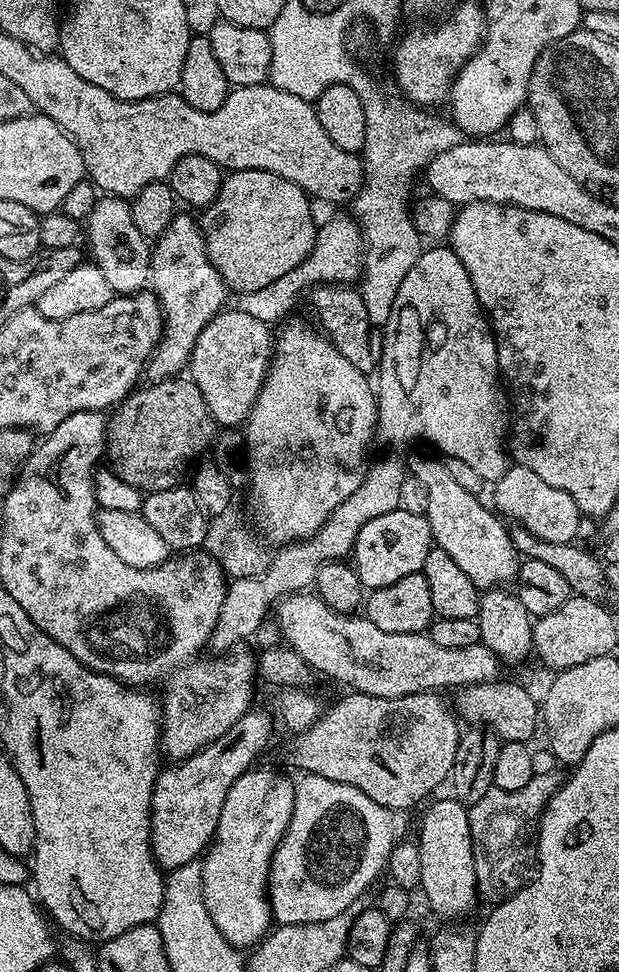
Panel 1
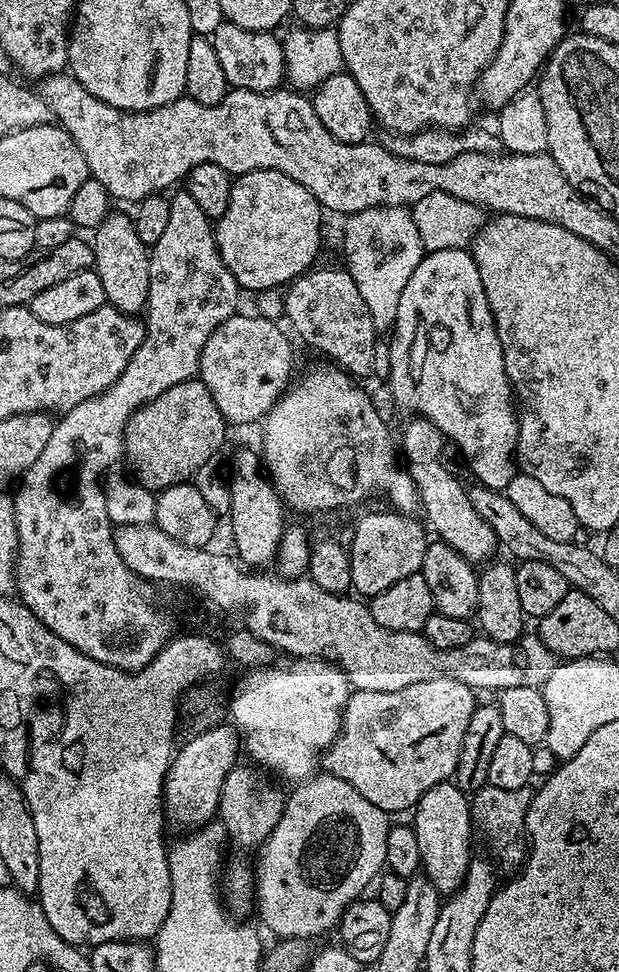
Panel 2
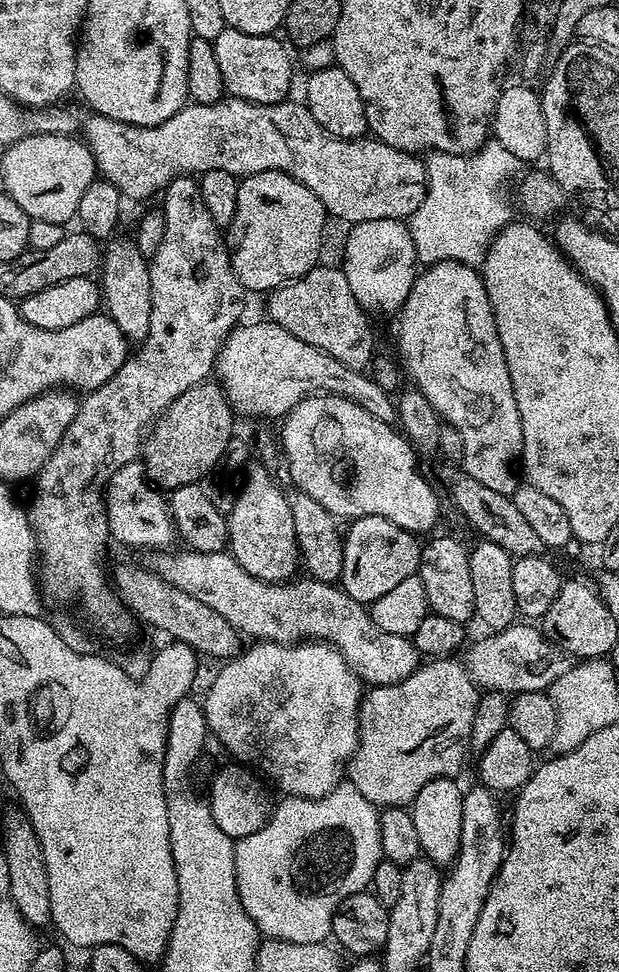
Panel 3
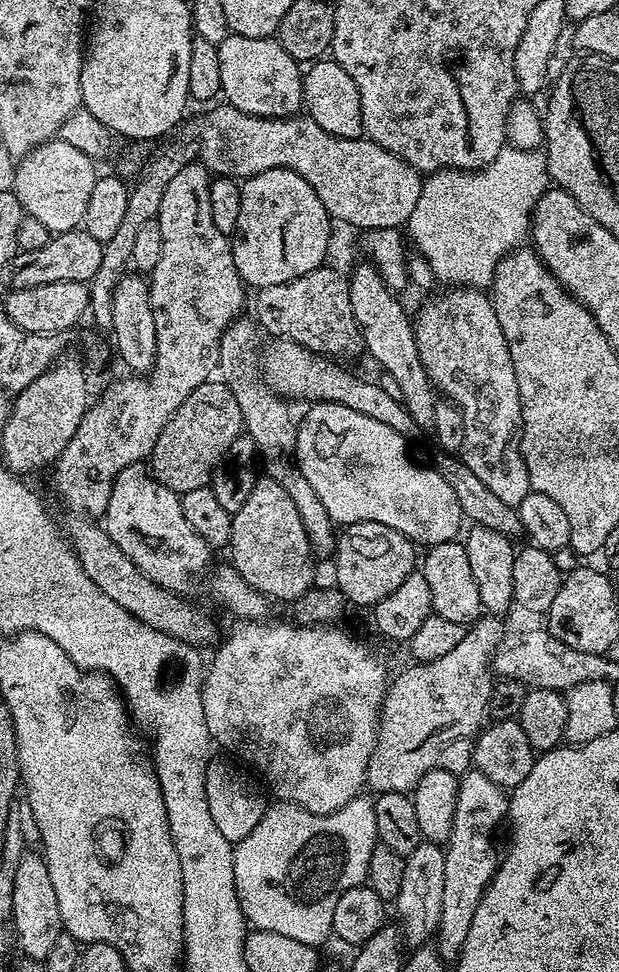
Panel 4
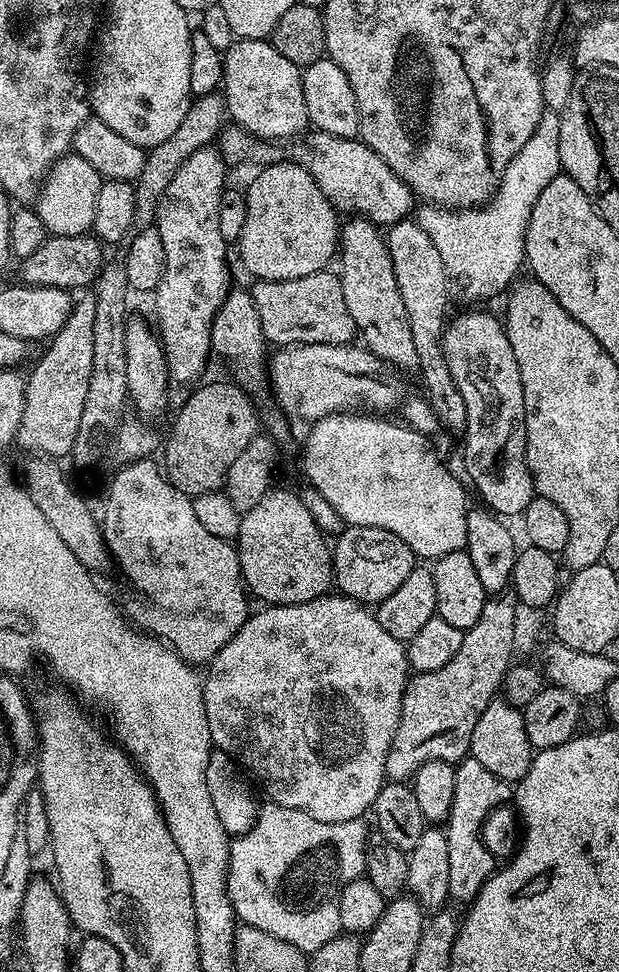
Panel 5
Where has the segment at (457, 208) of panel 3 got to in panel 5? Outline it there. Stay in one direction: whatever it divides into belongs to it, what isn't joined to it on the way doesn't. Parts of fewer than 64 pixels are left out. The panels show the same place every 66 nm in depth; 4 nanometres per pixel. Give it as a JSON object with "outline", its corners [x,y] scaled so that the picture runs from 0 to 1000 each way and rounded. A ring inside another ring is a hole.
{"outline":[[[793,205],[767,215],[714,215],[709,211],[680,211],[680,216],[674,217],[672,227],[688,238],[701,253],[706,254],[708,261],[712,262],[716,280],[722,284],[722,294],[725,303],[743,309],[779,309],[813,301],[834,286],[830,285],[838,276],[847,272],[848,259],[848,239],[855,226],[821,226],[814,228],[814,214],[801,210],[801,205]]]}

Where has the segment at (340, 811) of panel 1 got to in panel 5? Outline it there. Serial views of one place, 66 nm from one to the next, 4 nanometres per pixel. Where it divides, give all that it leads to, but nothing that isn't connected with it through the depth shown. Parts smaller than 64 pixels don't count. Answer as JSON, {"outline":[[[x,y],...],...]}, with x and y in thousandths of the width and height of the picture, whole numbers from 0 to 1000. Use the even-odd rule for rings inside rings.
{"outline":[[[433,825],[420,832],[402,856],[373,865],[368,873],[368,923],[383,948],[430,957],[443,965],[475,973],[483,979],[512,979],[551,958],[546,924],[567,905],[588,901],[588,876],[598,855],[586,843],[565,846],[514,846],[488,833]]]}

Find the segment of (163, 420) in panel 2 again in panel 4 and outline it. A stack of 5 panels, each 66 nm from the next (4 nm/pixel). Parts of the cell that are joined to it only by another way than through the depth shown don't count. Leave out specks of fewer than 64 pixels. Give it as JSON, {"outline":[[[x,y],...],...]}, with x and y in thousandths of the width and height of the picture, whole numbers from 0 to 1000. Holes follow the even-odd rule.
{"outline":[[[344,389],[333,392],[326,397],[320,397],[320,401],[313,401],[313,405],[307,405],[307,409],[300,409],[300,414],[294,414],[294,418],[288,418],[275,434],[268,434],[262,447],[255,447],[255,455],[249,455],[242,470],[246,489],[255,496],[262,496],[262,500],[288,508],[338,501],[342,489],[363,476],[362,468],[373,463],[375,456],[391,449],[393,438],[394,427],[391,422],[384,422],[384,409],[378,409],[375,402],[362,396],[360,390]]]}

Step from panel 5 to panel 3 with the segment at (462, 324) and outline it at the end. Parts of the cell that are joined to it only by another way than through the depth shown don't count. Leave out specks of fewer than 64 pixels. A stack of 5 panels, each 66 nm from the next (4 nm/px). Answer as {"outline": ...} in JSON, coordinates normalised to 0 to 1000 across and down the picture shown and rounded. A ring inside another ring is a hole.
{"outline":[[[733,267],[709,269],[704,272],[690,273],[674,283],[653,316],[643,322],[643,328],[646,328],[646,366],[643,365],[643,370],[656,387],[659,385],[661,389],[672,394],[667,395],[670,402],[679,403],[691,410],[695,418],[701,418],[701,422],[711,427],[711,431],[719,437],[743,441],[750,456],[748,476],[759,483],[763,490],[779,496],[779,499],[785,500],[787,503],[826,510],[837,501],[837,474],[843,463],[843,430],[837,426],[837,414],[830,409],[830,397],[824,393],[824,381],[817,377],[817,364],[811,360],[811,352],[805,348],[805,335],[798,331],[798,323],[792,315],[792,307],[785,302],[780,283],[767,275],[743,272]]]}

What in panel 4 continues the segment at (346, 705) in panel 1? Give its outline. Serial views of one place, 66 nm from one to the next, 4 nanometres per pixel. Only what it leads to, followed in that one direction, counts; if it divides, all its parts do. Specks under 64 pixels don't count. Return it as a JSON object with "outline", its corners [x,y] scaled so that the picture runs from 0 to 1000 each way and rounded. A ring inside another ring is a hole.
{"outline":[[[777,633],[775,637],[751,649],[746,660],[740,660],[740,665],[733,665],[727,673],[714,673],[714,677],[701,677],[701,681],[687,683],[661,682],[662,685],[654,691],[646,691],[641,695],[638,692],[614,728],[614,750],[607,752],[604,776],[595,785],[591,807],[596,812],[603,811],[603,816],[664,816],[693,792],[727,792],[748,796],[764,789],[763,774],[769,771],[769,758],[785,745],[798,703],[795,674],[801,672],[817,653],[814,640],[806,634]]]}

